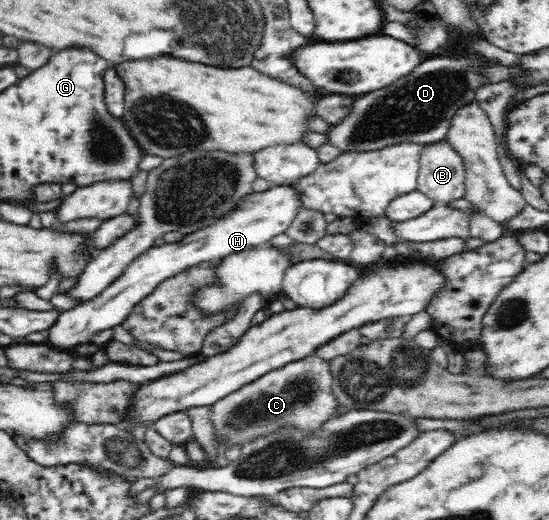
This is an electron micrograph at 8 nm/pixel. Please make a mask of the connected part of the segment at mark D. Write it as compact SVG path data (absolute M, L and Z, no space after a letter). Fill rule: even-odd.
M447 57L427 58L415 71L399 83L393 83L391 87L367 93L359 99L355 99L353 113L339 125L333 127L329 133L330 143L344 151L375 151L397 143L421 143L432 144L445 140L448 133L451 119L455 116L455 111L467 103L475 100L475 90L482 85L486 85L484 75L480 75L480 69L468 59L447 59Z

